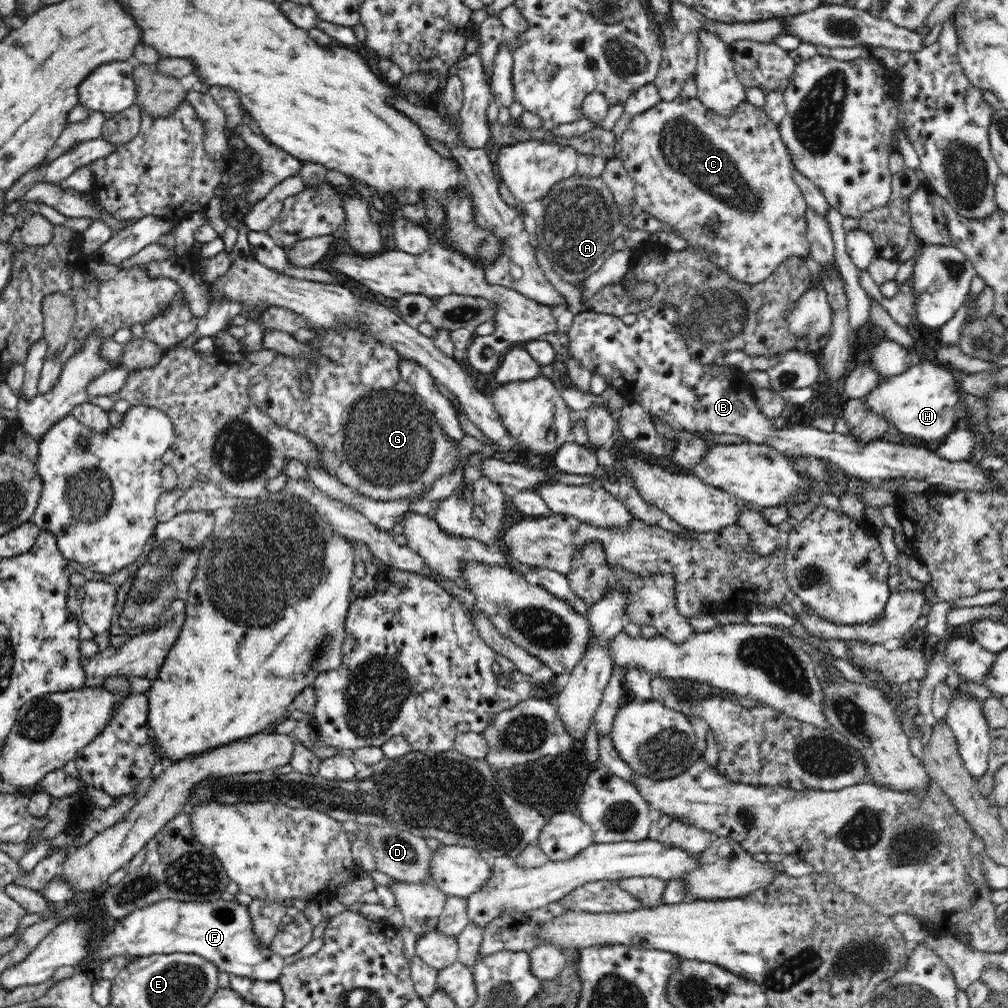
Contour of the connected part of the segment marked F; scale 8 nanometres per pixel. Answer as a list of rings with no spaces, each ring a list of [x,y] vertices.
[[[162,900],[153,902],[145,908],[134,910],[128,917],[123,917],[116,925],[116,930],[100,942],[97,950],[98,960],[112,960],[114,954],[134,957],[152,956],[152,954],[197,954],[213,964],[219,972],[260,980],[278,981],[284,968],[283,956],[269,946],[259,942],[257,934],[248,928],[252,917],[247,906],[234,900],[210,900],[210,902],[182,902],[180,900]]]

